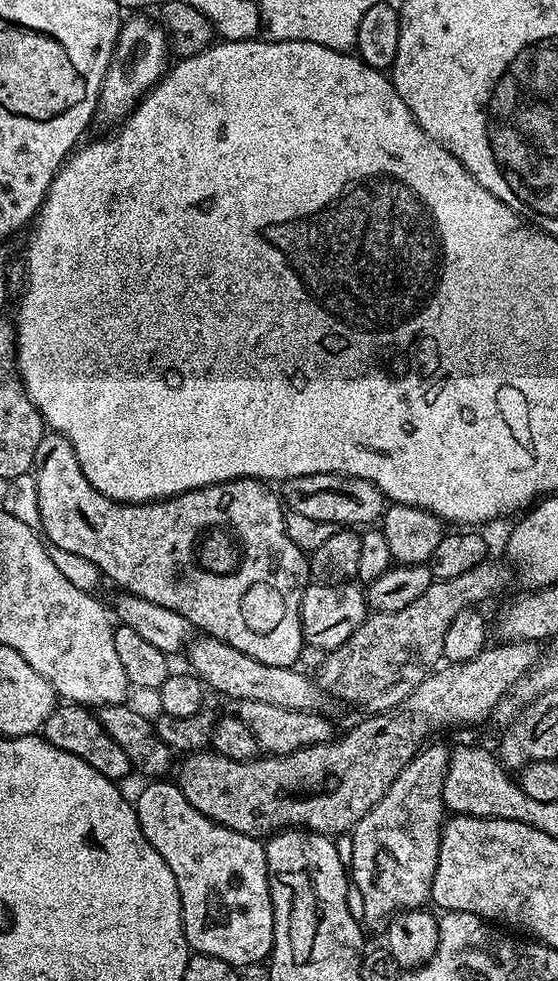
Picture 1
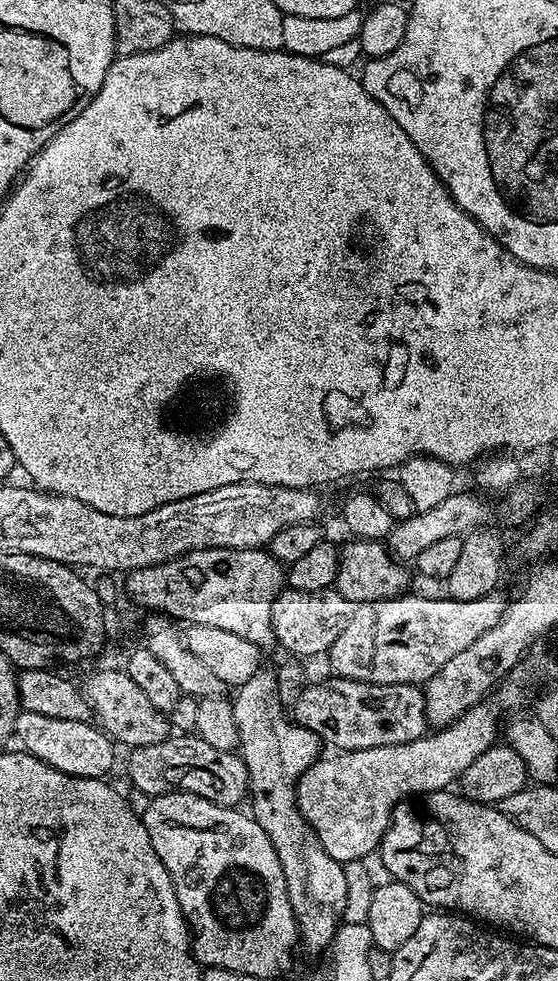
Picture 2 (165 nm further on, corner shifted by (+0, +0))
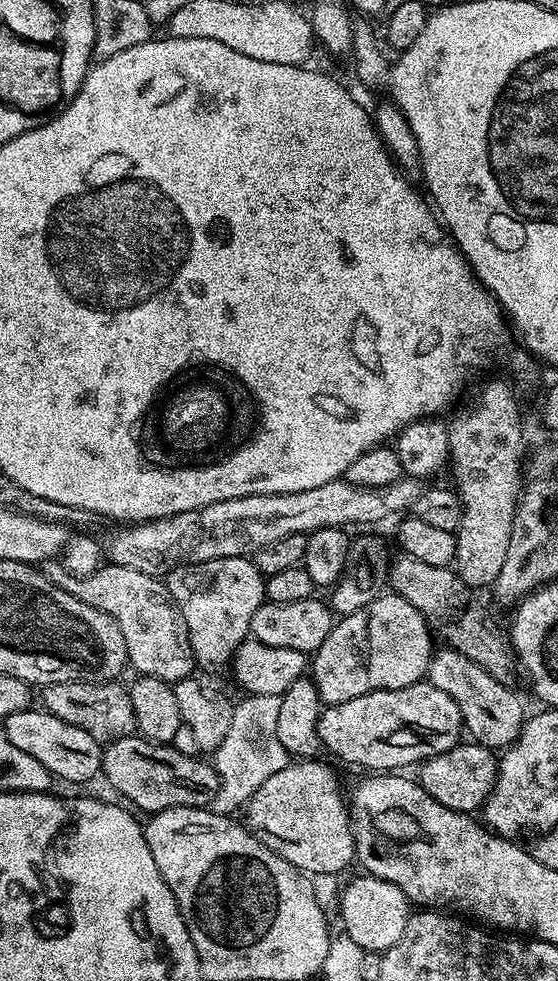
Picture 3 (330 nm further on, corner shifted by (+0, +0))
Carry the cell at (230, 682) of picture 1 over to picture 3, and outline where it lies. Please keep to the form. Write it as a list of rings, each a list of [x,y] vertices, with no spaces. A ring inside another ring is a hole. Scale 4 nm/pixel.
[[[427,682],[398,690],[374,690],[350,702],[329,704],[316,721],[319,743],[338,759],[364,768],[360,770],[404,770],[407,764],[441,756],[461,743],[463,728],[454,698]]]

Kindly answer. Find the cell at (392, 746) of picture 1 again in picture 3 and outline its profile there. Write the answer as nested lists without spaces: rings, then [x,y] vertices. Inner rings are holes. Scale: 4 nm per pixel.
[[[139,734],[111,741],[103,749],[100,767],[109,786],[118,795],[125,796],[133,809],[141,808],[144,814],[174,806],[208,806],[219,790],[219,776],[207,759],[182,754],[171,744],[153,744]]]

